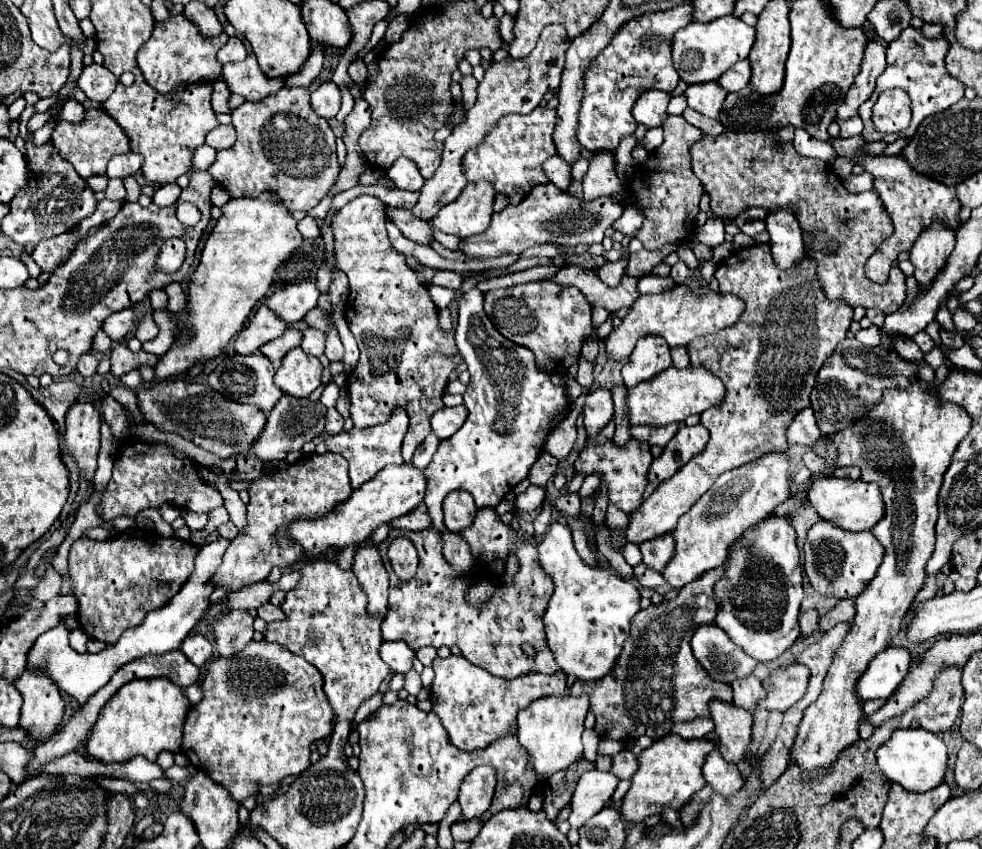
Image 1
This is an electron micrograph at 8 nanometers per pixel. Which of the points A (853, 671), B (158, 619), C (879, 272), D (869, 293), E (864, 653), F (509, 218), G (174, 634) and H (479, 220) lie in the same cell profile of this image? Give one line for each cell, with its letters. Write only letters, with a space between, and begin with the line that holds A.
A E
B G
C
D
F
H

